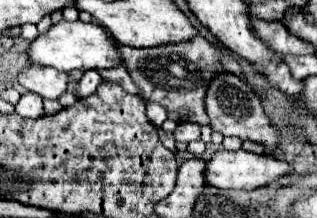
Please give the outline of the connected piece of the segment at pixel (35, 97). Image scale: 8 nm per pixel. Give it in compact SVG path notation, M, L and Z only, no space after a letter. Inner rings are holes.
M24 92L22 98L20 98L18 104L16 104L16 112L18 112L22 118L40 118L40 116L44 116L40 94Z

